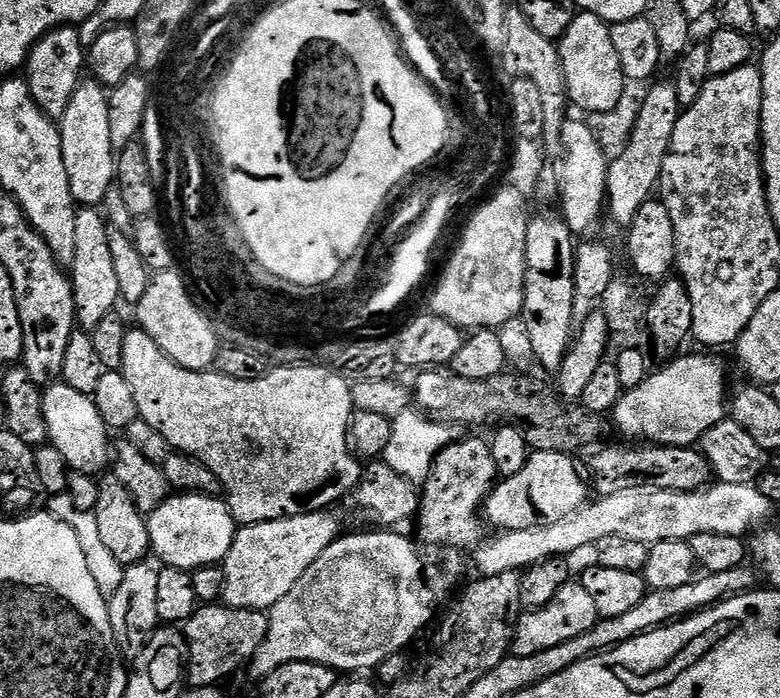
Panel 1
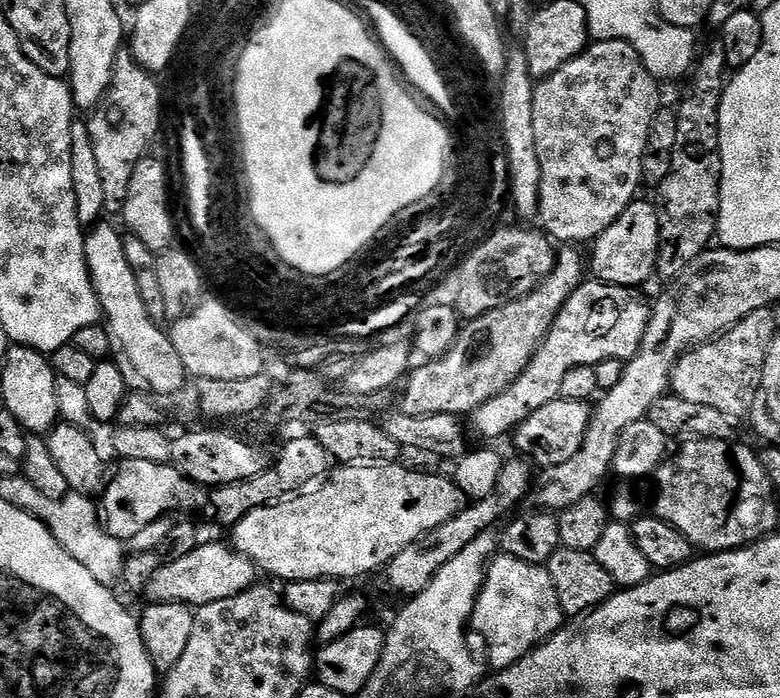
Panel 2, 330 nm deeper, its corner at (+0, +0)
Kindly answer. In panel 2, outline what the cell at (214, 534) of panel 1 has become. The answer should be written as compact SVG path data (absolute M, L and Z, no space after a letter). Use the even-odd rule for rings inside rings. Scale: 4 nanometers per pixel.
M125 460L119 466L121 468L117 470L116 477L107 481L98 504L104 528L119 540L130 542L134 534L150 526L150 522L160 516L168 516L171 508L190 507L192 499L195 498L196 492L198 493L197 485L187 480L171 464Z

